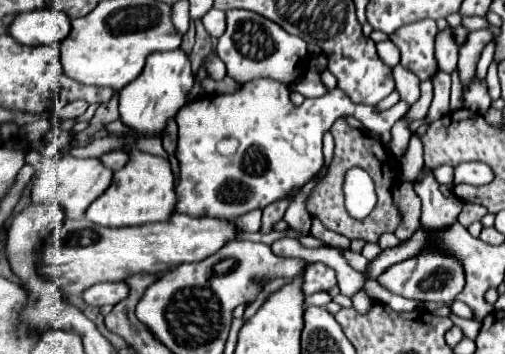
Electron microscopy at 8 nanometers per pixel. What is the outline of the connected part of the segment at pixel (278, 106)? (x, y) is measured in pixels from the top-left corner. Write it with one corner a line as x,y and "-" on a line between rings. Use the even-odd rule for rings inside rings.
254,79
244,83
236,93
226,95
204,95
184,105
176,115
178,123
178,163
180,163
180,185
176,187
178,195
178,213
186,213
190,217
218,217
218,219
234,219
254,209
264,209
270,203
288,199
294,189
300,189
322,169
322,135
332,127
332,123
342,115
352,115
364,123
374,135
382,139
382,143
390,143
392,125
408,111
408,103
400,101
388,111
374,111
370,105
354,105
342,89
332,89
318,98
307,98
300,107
290,101
288,87
274,79
-
224,141
232,141
234,147
230,151
222,149

